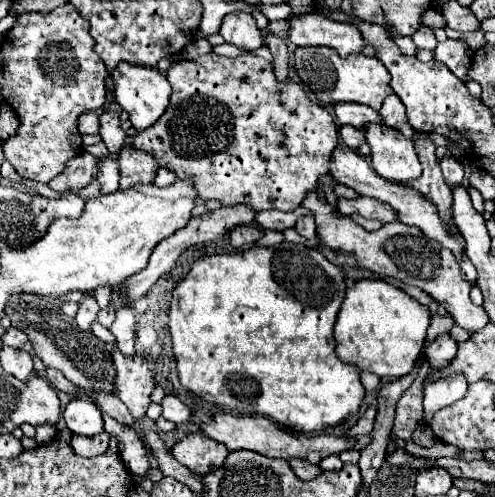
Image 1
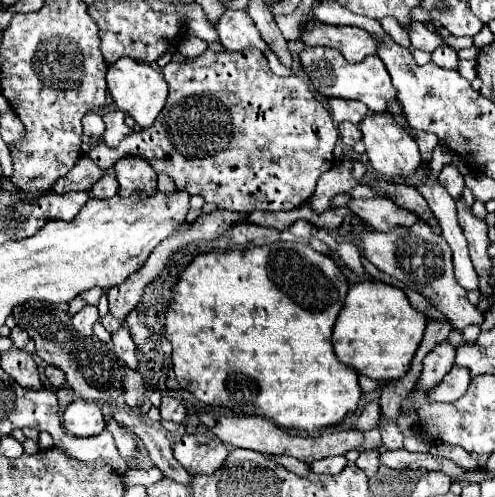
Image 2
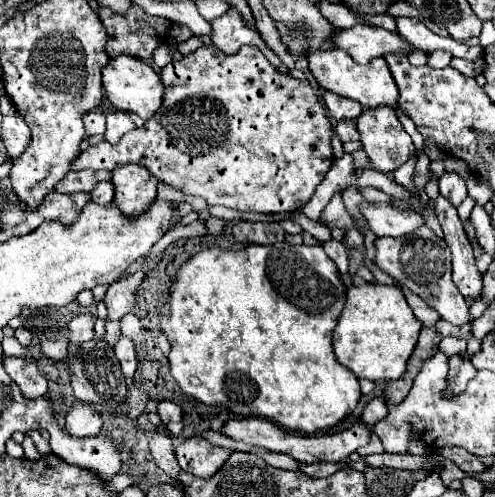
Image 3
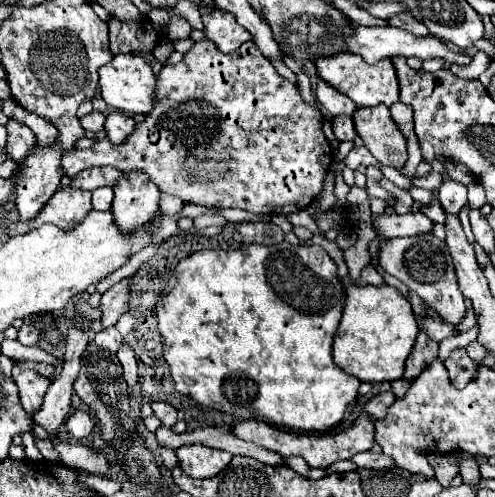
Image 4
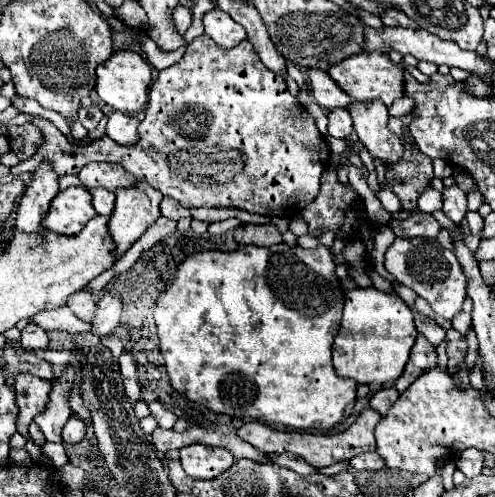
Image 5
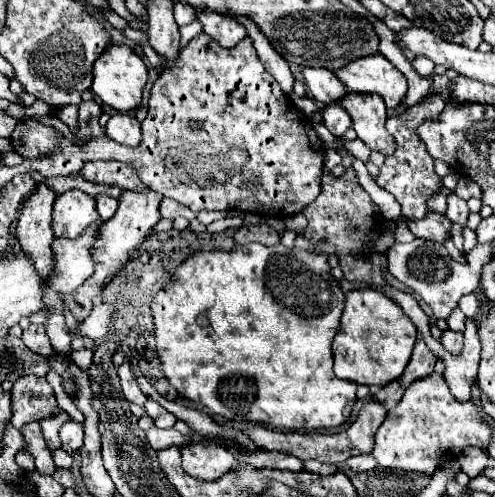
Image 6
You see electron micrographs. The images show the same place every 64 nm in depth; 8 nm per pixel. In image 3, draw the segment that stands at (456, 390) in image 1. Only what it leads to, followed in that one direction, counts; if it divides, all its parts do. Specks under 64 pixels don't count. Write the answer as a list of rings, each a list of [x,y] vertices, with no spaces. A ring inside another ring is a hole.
[[[456,354],[448,360],[450,374],[448,374],[448,392],[458,394],[464,392],[466,384],[476,376],[476,368],[470,360],[464,360],[464,354]]]

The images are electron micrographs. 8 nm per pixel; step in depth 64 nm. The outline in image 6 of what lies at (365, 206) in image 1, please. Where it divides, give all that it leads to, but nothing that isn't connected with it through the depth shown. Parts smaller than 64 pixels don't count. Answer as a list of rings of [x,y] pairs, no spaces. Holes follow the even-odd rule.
[[[430,212],[424,220],[416,220],[416,222],[408,222],[408,228],[412,230],[412,234],[416,238],[424,238],[424,240],[432,240],[432,242],[444,242],[450,238],[450,228],[452,222],[440,214],[440,212]]]

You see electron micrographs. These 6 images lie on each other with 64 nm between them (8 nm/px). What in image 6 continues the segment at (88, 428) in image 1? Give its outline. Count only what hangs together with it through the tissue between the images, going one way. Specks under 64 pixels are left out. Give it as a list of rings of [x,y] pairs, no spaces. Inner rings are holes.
[[[68,420],[62,428],[60,428],[60,440],[62,440],[62,448],[68,454],[74,454],[82,448],[82,424],[76,424],[72,420]]]

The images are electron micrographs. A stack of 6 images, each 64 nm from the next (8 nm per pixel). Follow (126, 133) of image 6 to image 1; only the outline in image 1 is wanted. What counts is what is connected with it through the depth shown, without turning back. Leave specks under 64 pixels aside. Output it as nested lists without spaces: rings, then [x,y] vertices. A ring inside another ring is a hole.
[[[120,112],[100,114],[100,138],[112,154],[118,154],[126,142],[126,132],[122,130]]]

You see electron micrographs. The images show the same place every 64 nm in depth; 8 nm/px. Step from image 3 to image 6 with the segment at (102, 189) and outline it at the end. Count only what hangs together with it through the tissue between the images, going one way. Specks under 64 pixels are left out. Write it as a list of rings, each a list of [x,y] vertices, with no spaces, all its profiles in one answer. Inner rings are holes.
[[[100,194],[100,196],[96,196],[96,206],[98,206],[102,220],[110,220],[114,216],[114,212],[118,210],[118,200]]]

